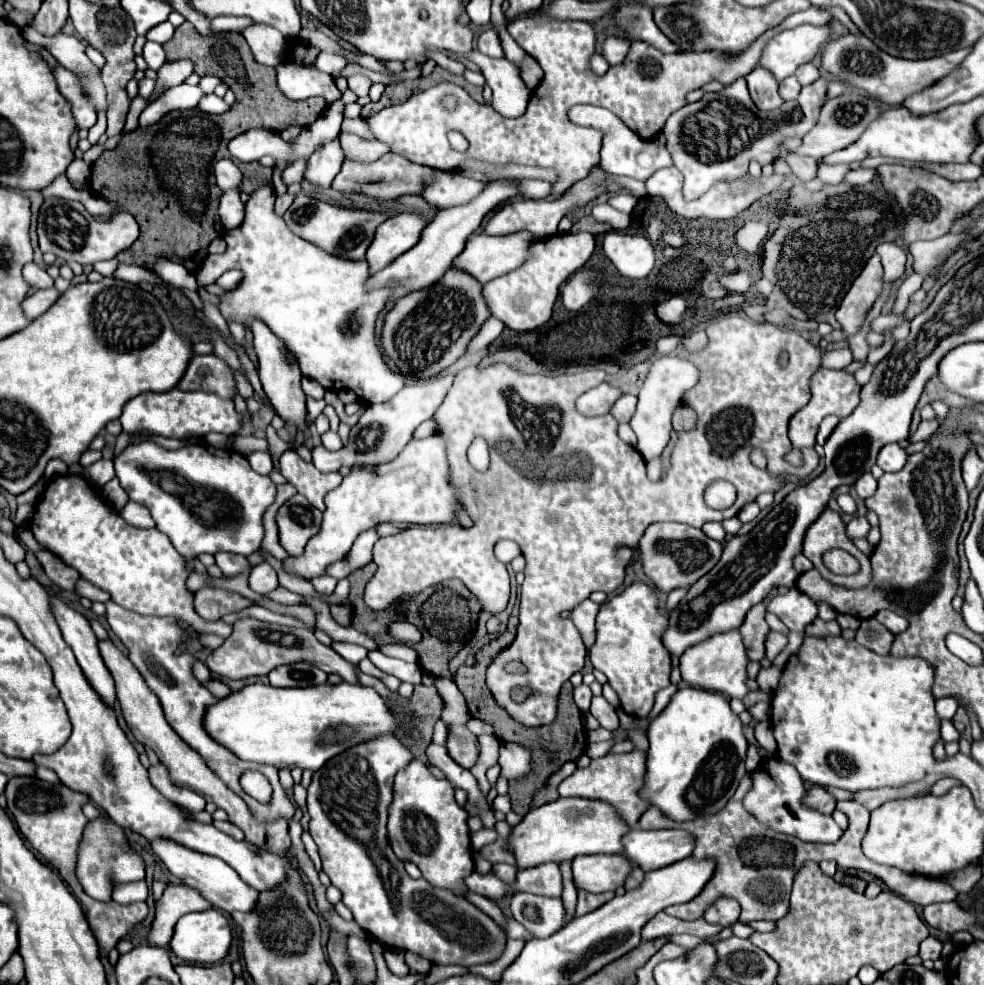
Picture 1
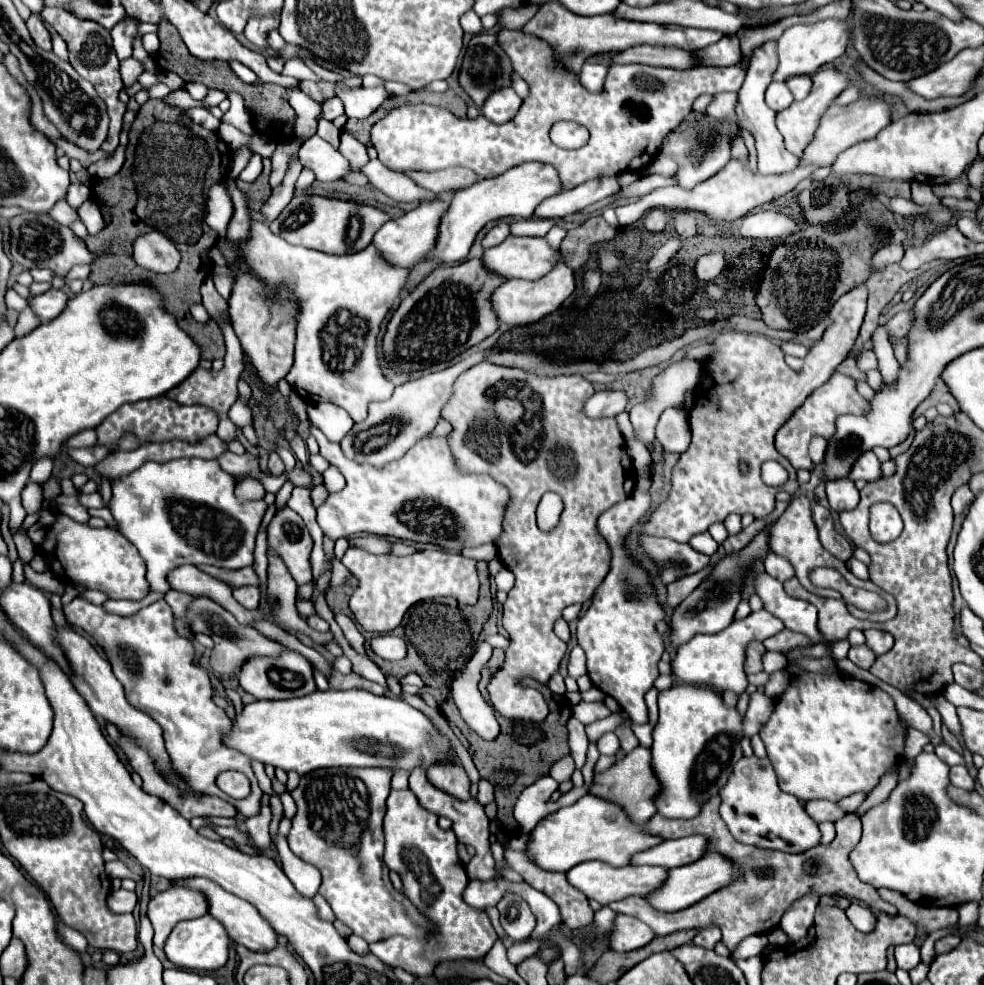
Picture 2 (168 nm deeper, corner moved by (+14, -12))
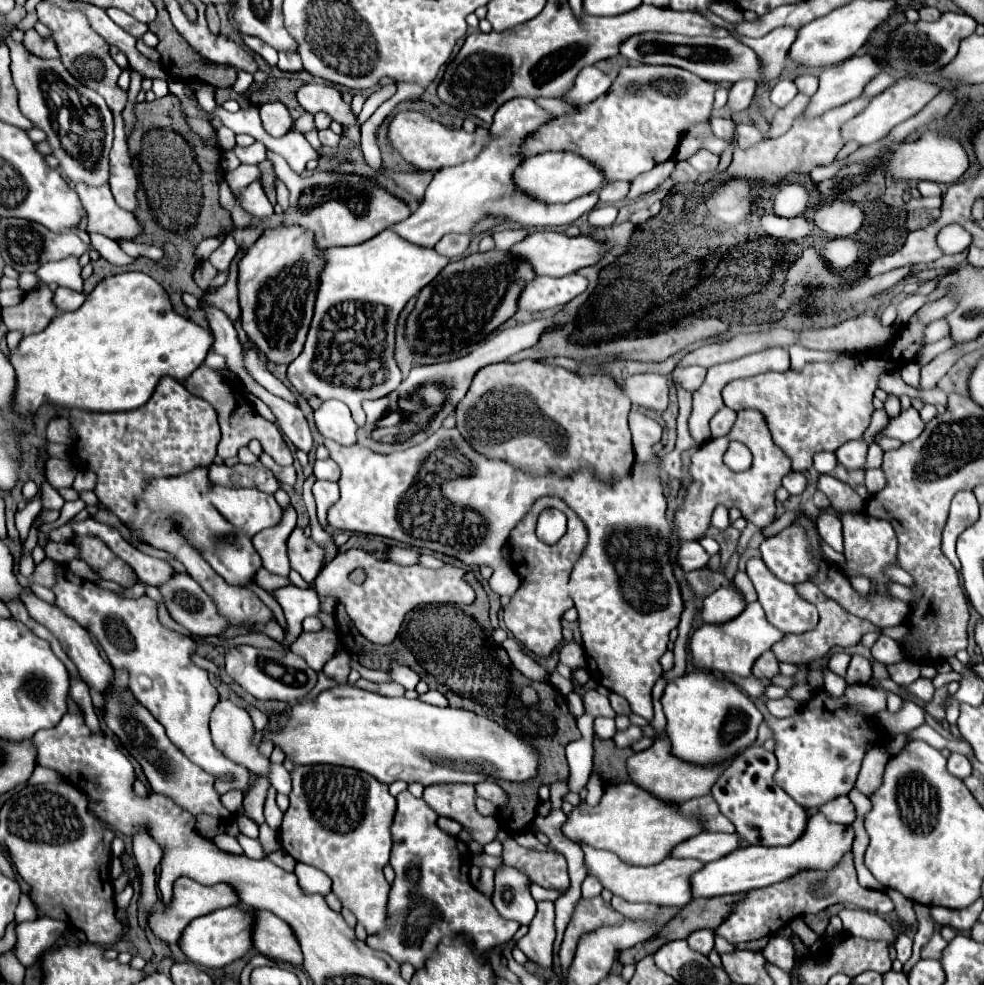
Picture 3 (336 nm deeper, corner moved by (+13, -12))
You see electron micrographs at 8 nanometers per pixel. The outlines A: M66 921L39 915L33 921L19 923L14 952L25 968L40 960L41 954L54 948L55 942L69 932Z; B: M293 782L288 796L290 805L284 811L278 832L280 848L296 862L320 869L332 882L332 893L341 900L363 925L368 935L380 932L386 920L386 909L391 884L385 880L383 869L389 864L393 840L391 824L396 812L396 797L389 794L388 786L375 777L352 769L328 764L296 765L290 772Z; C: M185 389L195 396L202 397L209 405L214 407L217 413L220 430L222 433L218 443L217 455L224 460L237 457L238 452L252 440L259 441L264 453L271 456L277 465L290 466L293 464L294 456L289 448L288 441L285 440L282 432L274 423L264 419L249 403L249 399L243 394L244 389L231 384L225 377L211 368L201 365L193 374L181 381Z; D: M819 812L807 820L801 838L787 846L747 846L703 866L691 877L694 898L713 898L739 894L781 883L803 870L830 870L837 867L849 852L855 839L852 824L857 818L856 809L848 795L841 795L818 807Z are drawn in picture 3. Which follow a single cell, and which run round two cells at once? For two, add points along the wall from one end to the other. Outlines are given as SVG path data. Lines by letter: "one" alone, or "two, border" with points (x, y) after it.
A: one
B: one
C: one
D: two, border (819, 812), (833, 822), (851, 825)

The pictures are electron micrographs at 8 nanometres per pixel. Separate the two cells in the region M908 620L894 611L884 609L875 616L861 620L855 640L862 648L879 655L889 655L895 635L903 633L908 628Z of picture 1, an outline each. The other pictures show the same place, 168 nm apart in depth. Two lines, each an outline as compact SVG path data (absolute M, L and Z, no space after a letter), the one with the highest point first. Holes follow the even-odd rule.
M884 609L878 611L875 615L875 620L881 623L886 629L889 629L894 635L903 633L908 628L908 620L894 611Z
M875 616L861 620L861 624L855 632L855 640L862 645L862 648L870 649L870 652L879 655L889 655L894 639L895 635L878 623Z

